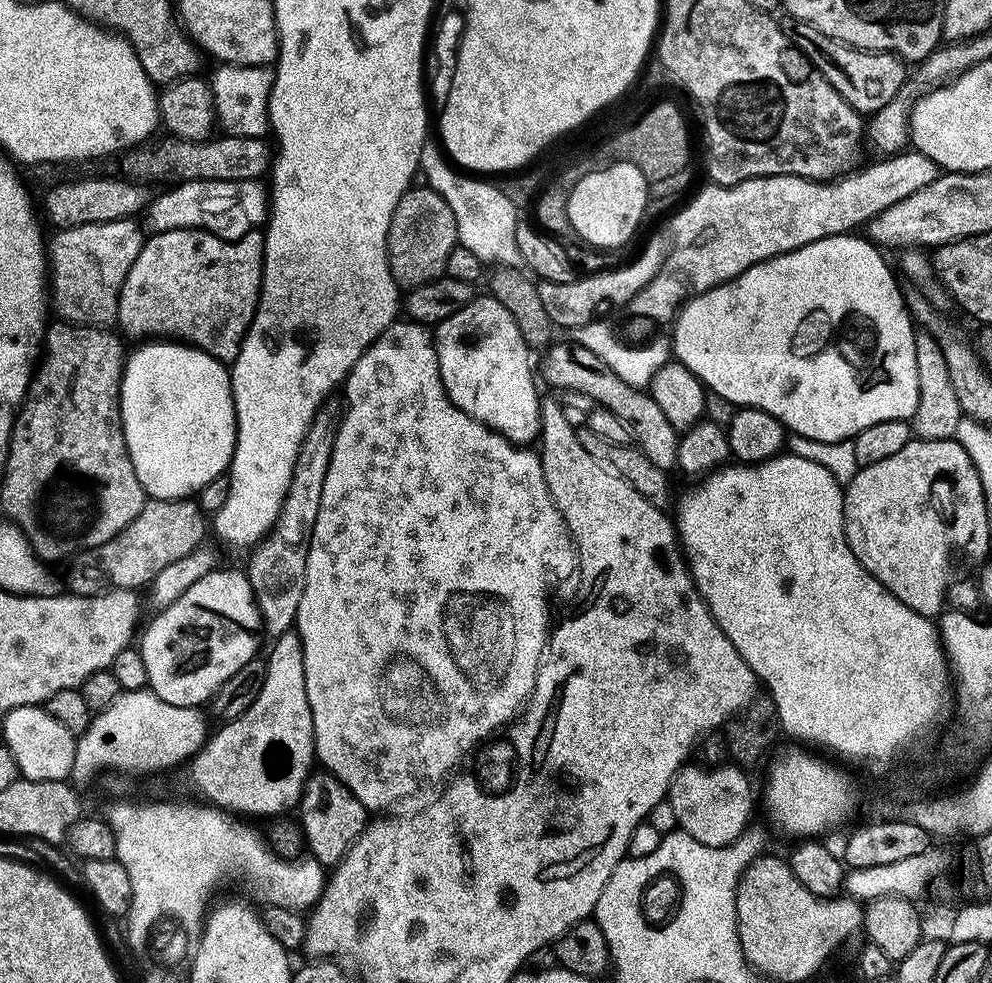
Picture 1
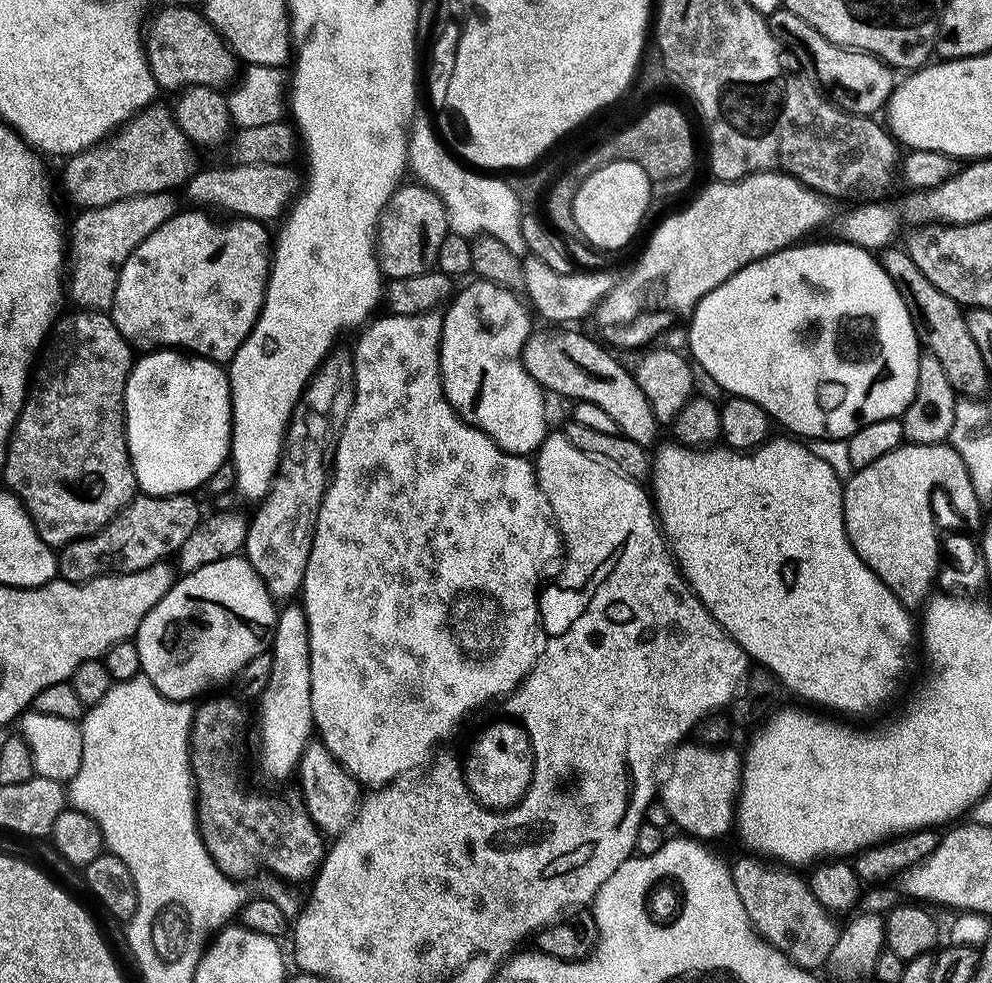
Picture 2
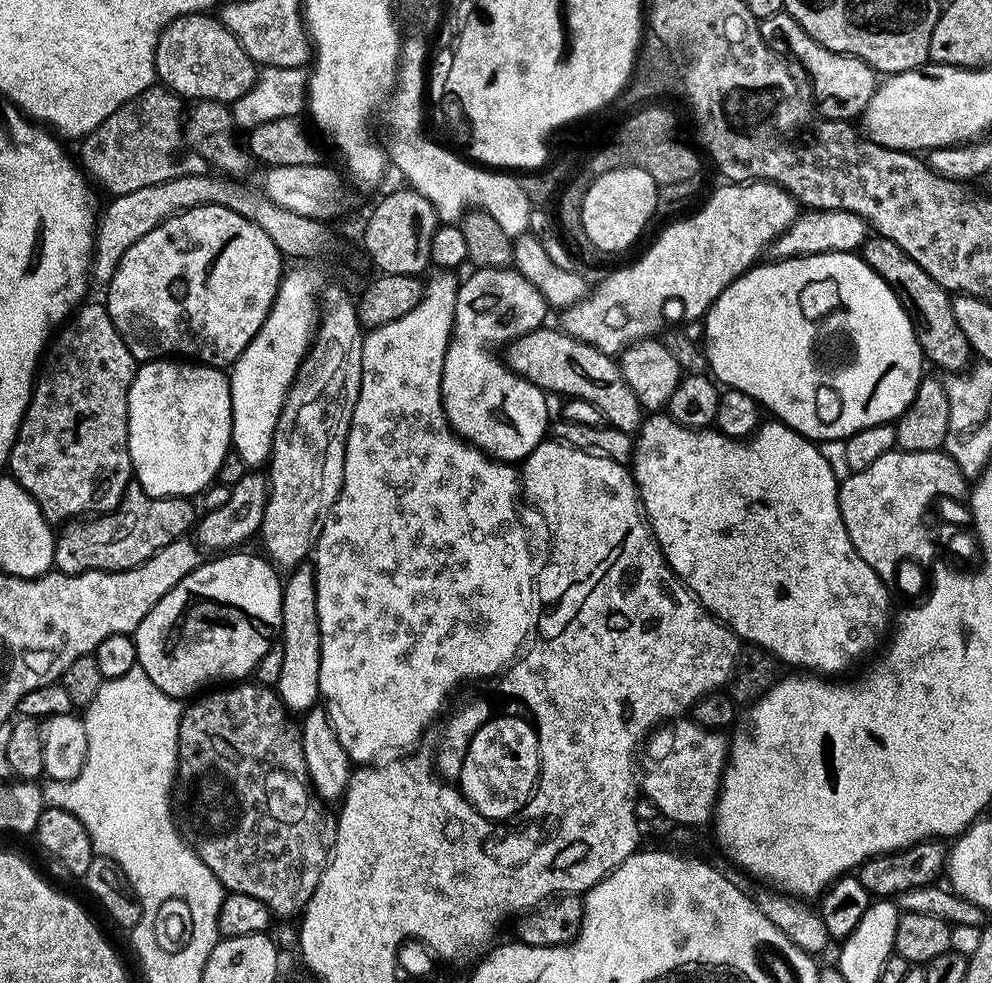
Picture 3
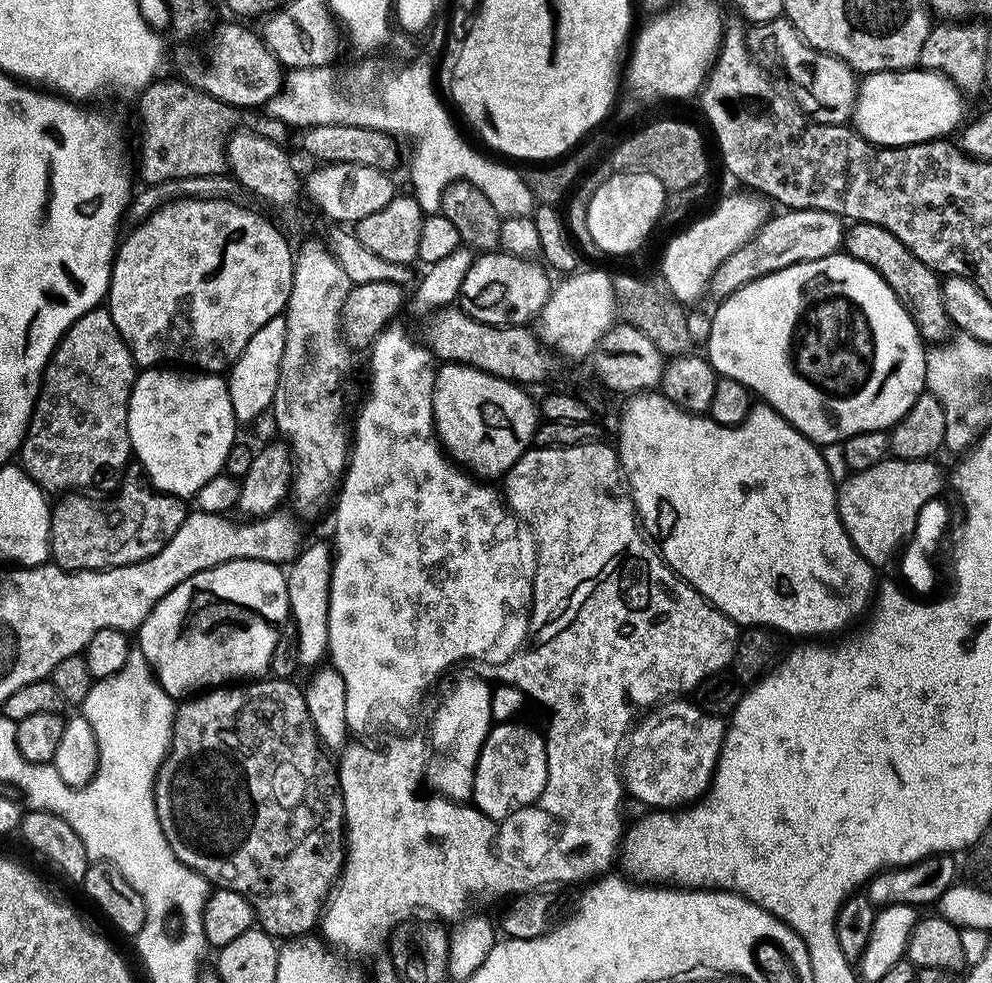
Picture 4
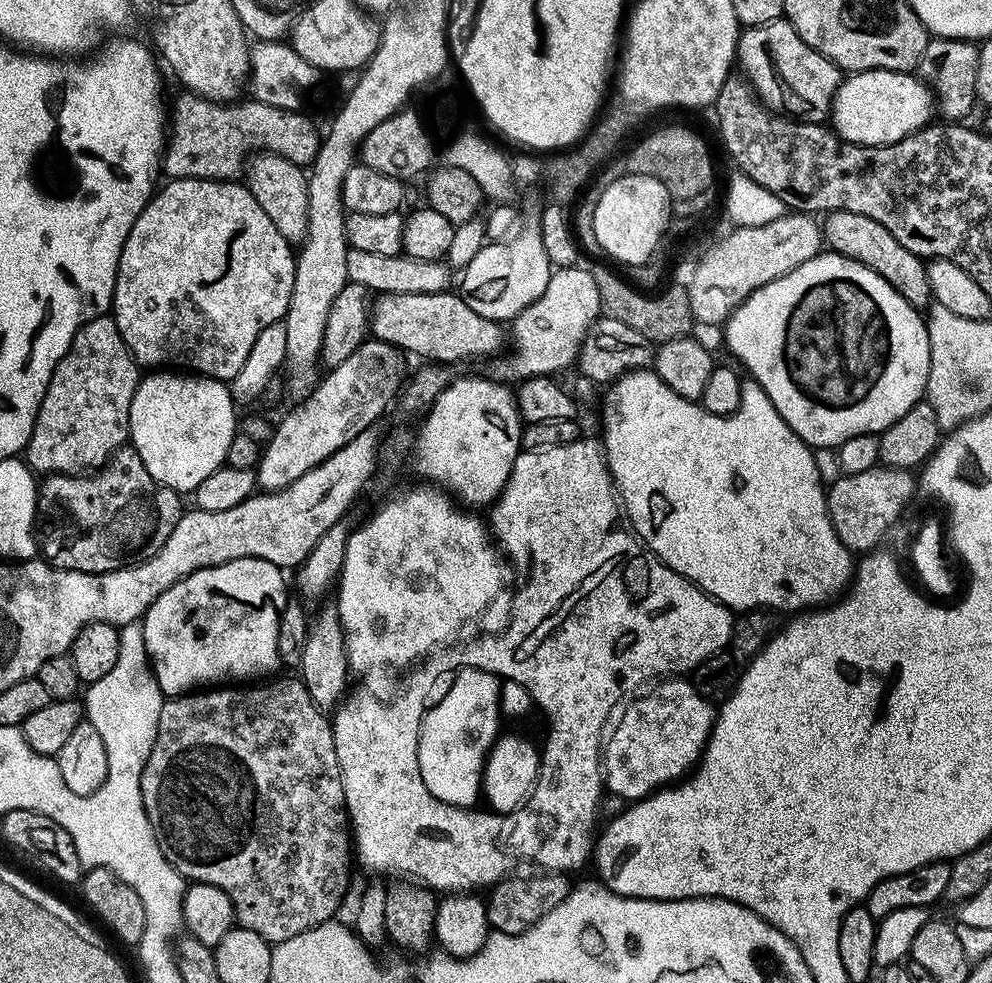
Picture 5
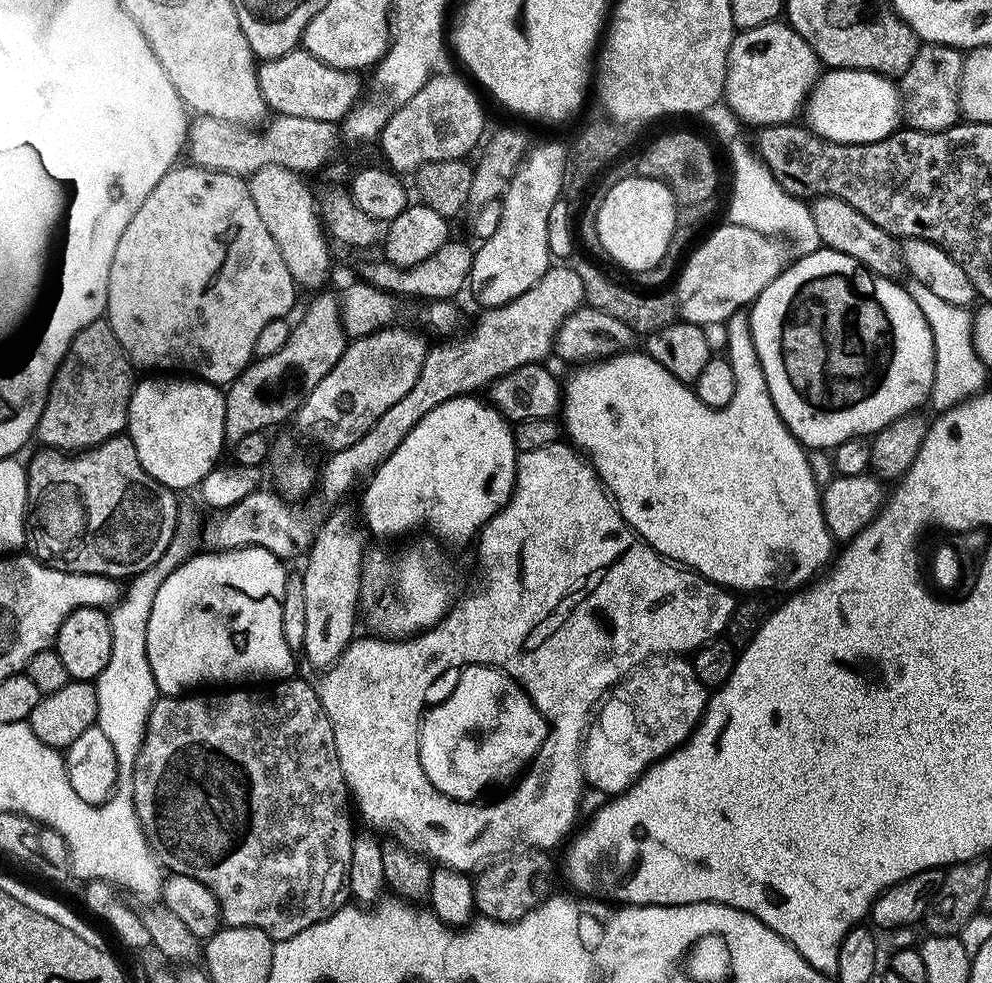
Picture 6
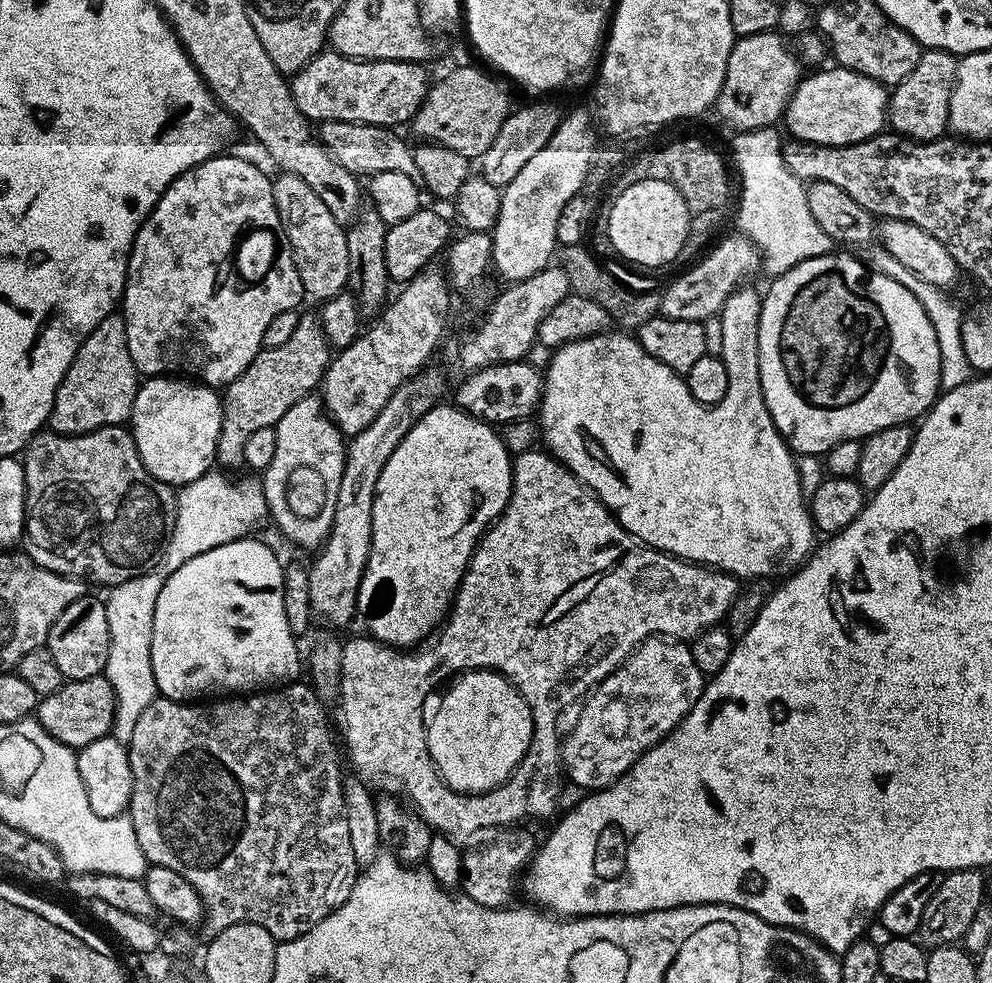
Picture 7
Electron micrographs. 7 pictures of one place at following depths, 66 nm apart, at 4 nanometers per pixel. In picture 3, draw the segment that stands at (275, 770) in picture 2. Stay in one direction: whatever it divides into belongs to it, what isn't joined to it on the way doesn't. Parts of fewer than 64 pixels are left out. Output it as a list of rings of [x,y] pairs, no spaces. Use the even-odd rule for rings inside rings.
[[[308,562],[299,564],[287,575],[283,585],[283,630],[280,635],[283,660],[276,691],[289,711],[302,714],[315,707],[320,698],[321,628],[317,616],[315,567]]]

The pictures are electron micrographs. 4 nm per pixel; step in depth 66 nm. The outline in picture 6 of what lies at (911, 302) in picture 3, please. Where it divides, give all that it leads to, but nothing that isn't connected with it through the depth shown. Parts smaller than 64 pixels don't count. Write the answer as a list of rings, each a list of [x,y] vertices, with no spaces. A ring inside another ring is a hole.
[[[818,196],[810,204],[814,225],[818,230],[821,245],[832,248],[835,252],[846,254],[857,260],[863,268],[868,268],[877,276],[885,276],[887,280],[899,281],[905,275],[904,254],[902,244],[897,237],[891,236],[882,226],[874,226],[862,210],[854,210],[850,202],[837,196]]]

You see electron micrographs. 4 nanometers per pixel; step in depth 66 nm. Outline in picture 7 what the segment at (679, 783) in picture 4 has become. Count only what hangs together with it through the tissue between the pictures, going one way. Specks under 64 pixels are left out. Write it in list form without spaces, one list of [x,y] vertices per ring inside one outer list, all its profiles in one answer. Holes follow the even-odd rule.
[[[662,635],[642,641],[579,705],[580,717],[560,745],[567,779],[569,776],[578,787],[588,788],[584,790],[609,788],[631,770],[637,758],[667,738],[688,717],[705,683],[687,643]]]

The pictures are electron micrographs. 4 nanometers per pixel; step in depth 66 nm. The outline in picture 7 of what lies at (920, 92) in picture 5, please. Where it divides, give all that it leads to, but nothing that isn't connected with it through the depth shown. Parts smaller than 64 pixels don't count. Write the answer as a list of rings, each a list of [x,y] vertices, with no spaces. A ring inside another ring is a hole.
[[[831,67],[801,79],[784,109],[782,124],[792,131],[795,139],[810,144],[861,144],[871,136],[879,136],[888,110],[889,93],[885,85],[848,68]]]

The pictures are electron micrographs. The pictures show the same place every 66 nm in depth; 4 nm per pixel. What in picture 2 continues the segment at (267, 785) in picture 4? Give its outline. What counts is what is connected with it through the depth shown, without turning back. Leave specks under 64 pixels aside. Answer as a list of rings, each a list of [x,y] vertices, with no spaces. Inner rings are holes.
[[[205,699],[204,705],[201,708],[195,709],[192,717],[192,736],[188,740],[188,746],[190,749],[190,765],[192,764],[192,776],[196,779],[194,783],[194,795],[196,798],[196,823],[200,825],[200,837],[202,842],[206,846],[206,850],[210,854],[210,858],[214,858],[214,862],[218,866],[218,870],[222,870],[227,876],[232,877],[237,882],[243,882],[247,876],[255,874],[259,868],[265,868],[268,872],[273,872],[276,876],[281,876],[284,880],[289,880],[290,883],[296,884],[299,880],[311,881],[315,877],[316,873],[320,871],[320,866],[324,862],[326,855],[326,837],[323,832],[318,830],[318,826],[315,824],[308,813],[304,811],[303,807],[299,803],[291,804],[288,800],[279,800],[276,796],[263,796],[260,792],[247,792],[244,789],[244,772],[240,769],[240,739],[244,736],[244,727],[248,724],[248,712],[239,704],[241,701],[236,700],[208,700]]]

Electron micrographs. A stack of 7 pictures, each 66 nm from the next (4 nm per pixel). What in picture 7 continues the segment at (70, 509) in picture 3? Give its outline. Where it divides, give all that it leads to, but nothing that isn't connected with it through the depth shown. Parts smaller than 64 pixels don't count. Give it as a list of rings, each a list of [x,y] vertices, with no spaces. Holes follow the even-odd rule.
[[[123,315],[102,318],[84,339],[78,354],[74,354],[74,362],[70,362],[70,370],[66,370],[66,378],[62,378],[58,394],[54,394],[51,431],[77,436],[115,424],[127,425],[141,383],[142,373],[134,366],[134,358],[130,358]]]

